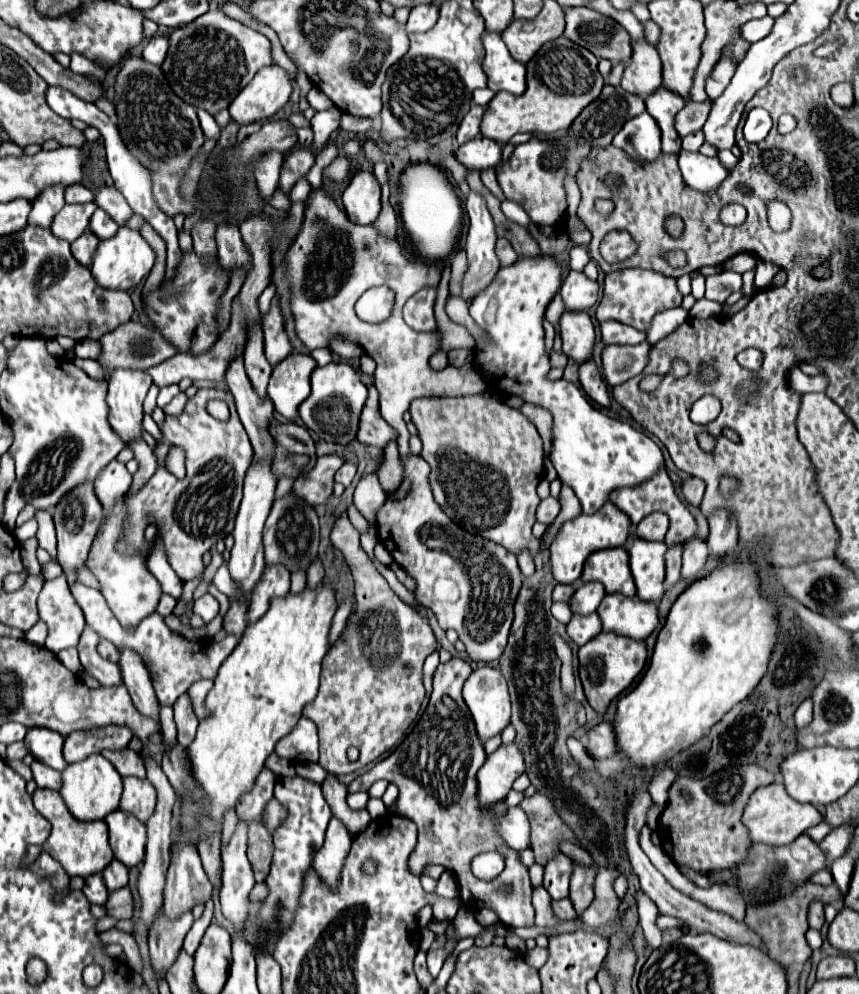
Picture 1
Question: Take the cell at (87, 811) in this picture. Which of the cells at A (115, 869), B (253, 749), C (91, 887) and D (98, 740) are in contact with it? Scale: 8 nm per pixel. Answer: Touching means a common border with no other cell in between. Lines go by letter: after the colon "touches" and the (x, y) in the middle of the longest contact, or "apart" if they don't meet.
A: apart
B: apart
C: apart
D: touches (85, 757)

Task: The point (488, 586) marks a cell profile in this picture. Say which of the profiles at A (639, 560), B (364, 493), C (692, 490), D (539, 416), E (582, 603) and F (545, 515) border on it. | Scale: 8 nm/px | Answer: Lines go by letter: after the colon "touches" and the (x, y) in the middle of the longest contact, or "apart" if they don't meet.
A: apart
B: touches (378, 508)
C: apart
D: apart
E: apart
F: apart

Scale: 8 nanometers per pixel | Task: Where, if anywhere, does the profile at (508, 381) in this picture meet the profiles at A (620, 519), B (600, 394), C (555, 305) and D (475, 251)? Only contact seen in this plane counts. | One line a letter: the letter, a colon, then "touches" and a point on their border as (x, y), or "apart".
A: touches (597, 511)
B: touches (583, 391)
C: touches (547, 304)
D: touches (489, 283)

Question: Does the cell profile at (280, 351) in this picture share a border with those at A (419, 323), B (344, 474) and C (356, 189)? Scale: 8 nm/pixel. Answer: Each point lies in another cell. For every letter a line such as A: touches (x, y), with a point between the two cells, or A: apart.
A: apart
B: apart
C: apart

